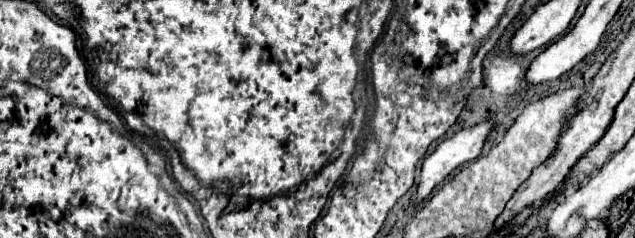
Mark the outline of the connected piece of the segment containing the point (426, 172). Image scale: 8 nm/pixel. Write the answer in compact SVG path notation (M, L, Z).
M482 122L472 128L464 128L452 138L440 142L440 146L422 164L418 192L412 200L414 208L420 206L432 194L432 190L440 182L444 182L456 168L460 168L464 162L472 162L474 158L478 158L490 128L492 122Z

